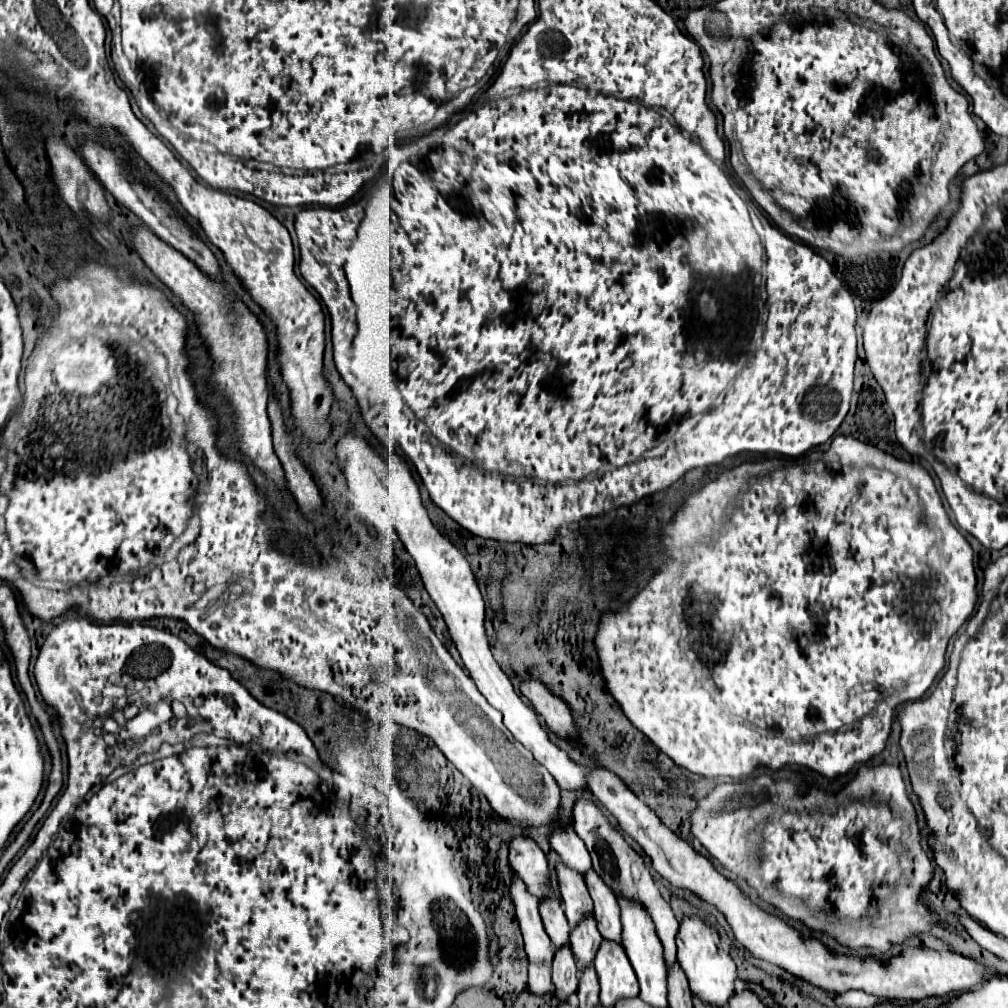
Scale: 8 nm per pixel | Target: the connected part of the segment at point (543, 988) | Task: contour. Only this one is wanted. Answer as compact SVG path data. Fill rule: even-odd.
M530 965L530 981L528 981L528 991L532 995L548 995L552 991L552 981L550 981L550 969L548 967L538 967Z

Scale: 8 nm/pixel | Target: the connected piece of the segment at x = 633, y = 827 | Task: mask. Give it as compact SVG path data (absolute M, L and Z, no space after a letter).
M594 769L588 777L588 783L592 785L596 801L618 821L620 829L628 833L650 857L652 869L662 875L672 887L686 889L700 901L714 905L730 925L736 941L750 951L752 957L768 961L784 971L788 971L792 977L804 979L810 985L824 985L824 989L836 989L838 993L844 993L848 989L862 989L872 995L882 997L902 997L902 999L924 999L924 997L944 997L948 993L960 993L970 991L976 985L998 979L996 973L984 971L976 961L966 959L962 955L950 955L940 953L932 949L920 949L920 947L908 947L900 957L894 957L890 965L880 965L876 959L856 959L856 957L834 957L830 951L816 939L802 939L794 929L790 929L784 921L766 915L762 909L758 909L750 899L746 899L738 887L724 879L712 863L698 855L686 841L676 837L670 829L666 829L660 819L642 803L626 785L624 781L614 775L606 773L604 769Z

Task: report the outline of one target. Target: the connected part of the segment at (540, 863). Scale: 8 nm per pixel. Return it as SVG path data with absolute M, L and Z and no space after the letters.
M518 837L510 843L510 867L524 881L528 893L540 901L552 895L546 855L532 839Z

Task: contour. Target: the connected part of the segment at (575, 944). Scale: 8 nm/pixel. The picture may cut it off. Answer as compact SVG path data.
M586 917L572 933L570 933L570 949L576 957L576 967L582 973L588 965L592 965L596 957L596 949L600 949L602 935L596 929L596 919Z

